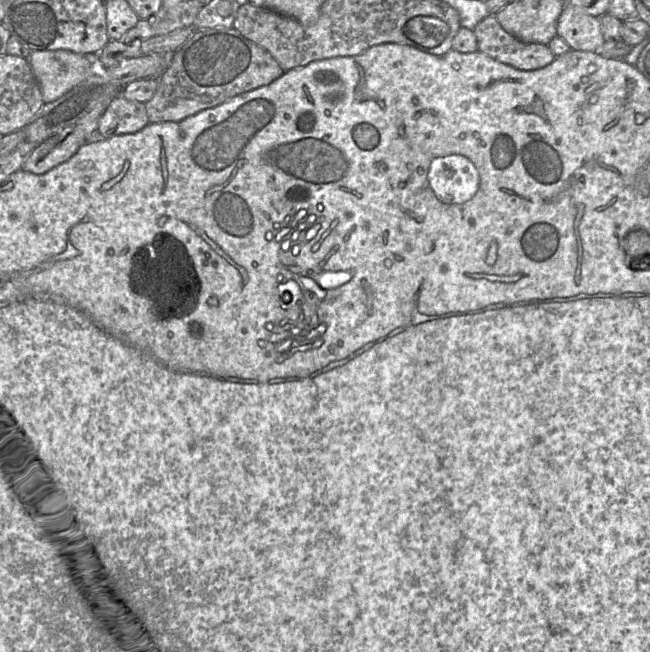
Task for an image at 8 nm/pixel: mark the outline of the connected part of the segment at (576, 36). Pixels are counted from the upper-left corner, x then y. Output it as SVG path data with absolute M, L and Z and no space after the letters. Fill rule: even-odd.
M566 3L557 22L557 36L572 50L598 51L604 43L600 17L594 17L580 8Z

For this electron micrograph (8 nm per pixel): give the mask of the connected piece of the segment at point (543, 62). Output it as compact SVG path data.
M488 15L473 29L478 51L516 69L532 71L552 63L556 56L545 44L524 43L506 32L495 15Z

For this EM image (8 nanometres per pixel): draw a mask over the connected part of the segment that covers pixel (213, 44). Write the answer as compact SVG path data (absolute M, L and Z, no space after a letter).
M234 28L196 29L173 54L169 67L159 77L153 97L145 102L149 123L180 121L202 110L278 79L284 70L264 48Z

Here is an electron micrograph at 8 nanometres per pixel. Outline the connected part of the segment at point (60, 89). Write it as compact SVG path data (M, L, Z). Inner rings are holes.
M37 50L28 61L42 92L44 103L52 102L84 81L97 70L97 54L78 54L69 50Z

